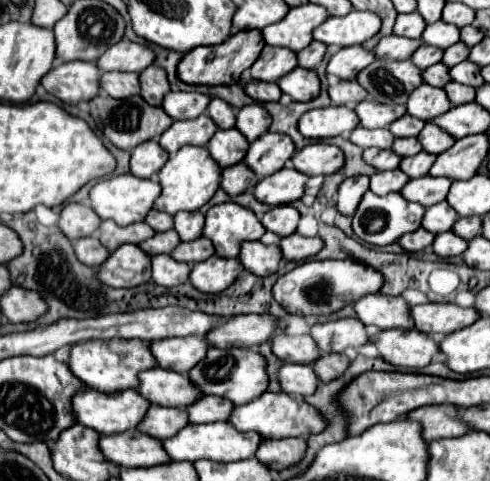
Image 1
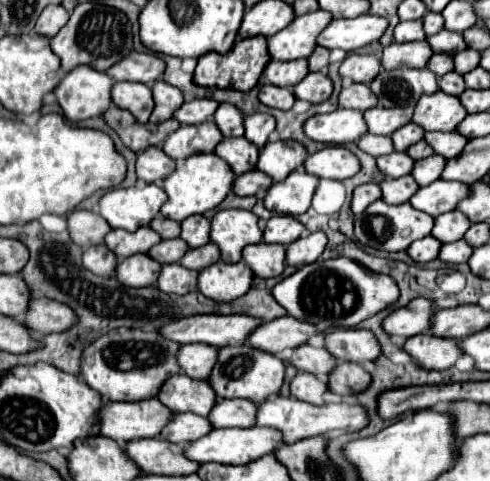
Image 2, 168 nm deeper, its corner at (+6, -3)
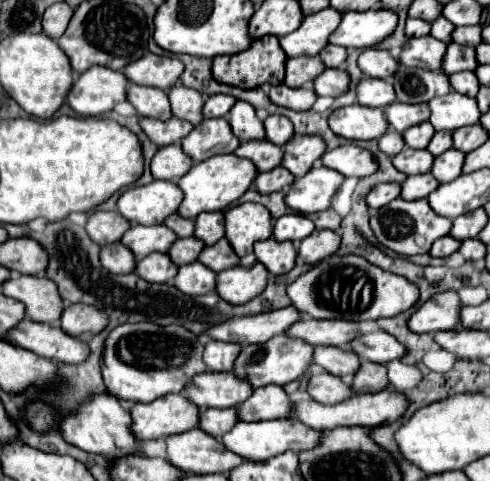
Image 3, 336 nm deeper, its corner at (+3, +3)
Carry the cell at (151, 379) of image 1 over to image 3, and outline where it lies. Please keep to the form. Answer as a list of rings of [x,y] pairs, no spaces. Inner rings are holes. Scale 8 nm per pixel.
[[[204,372],[194,376],[190,386],[186,386],[184,396],[192,400],[198,408],[232,408],[240,406],[254,388],[246,380],[238,380],[232,372]]]

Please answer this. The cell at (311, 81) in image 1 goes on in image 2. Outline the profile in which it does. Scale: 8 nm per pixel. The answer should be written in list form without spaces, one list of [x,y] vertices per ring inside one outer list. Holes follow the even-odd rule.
[[[309,72],[297,86],[293,86],[293,94],[299,100],[307,100],[311,104],[319,104],[327,100],[333,92],[331,80],[321,72]]]

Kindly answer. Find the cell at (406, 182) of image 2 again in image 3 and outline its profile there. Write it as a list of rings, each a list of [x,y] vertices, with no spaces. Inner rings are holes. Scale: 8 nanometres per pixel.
[[[418,174],[408,176],[408,180],[402,184],[402,198],[404,200],[422,200],[430,192],[434,192],[440,186],[440,182],[432,174]]]

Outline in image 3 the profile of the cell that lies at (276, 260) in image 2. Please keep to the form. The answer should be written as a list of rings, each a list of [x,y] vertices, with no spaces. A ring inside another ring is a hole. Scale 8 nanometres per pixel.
[[[274,238],[254,244],[254,254],[272,274],[286,274],[296,264],[296,248],[292,242],[278,242]]]

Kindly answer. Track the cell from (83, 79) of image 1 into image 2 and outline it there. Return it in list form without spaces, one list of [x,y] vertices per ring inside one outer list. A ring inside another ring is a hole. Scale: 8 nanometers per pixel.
[[[77,66],[63,76],[53,94],[57,96],[65,118],[77,122],[103,114],[103,110],[111,104],[111,86],[113,80],[105,72],[89,66]]]

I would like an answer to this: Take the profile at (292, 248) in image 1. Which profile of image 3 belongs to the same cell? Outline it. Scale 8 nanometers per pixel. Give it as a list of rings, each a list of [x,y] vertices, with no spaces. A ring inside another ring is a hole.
[[[316,230],[312,236],[298,242],[298,256],[306,264],[318,264],[340,248],[340,234],[334,230]]]

